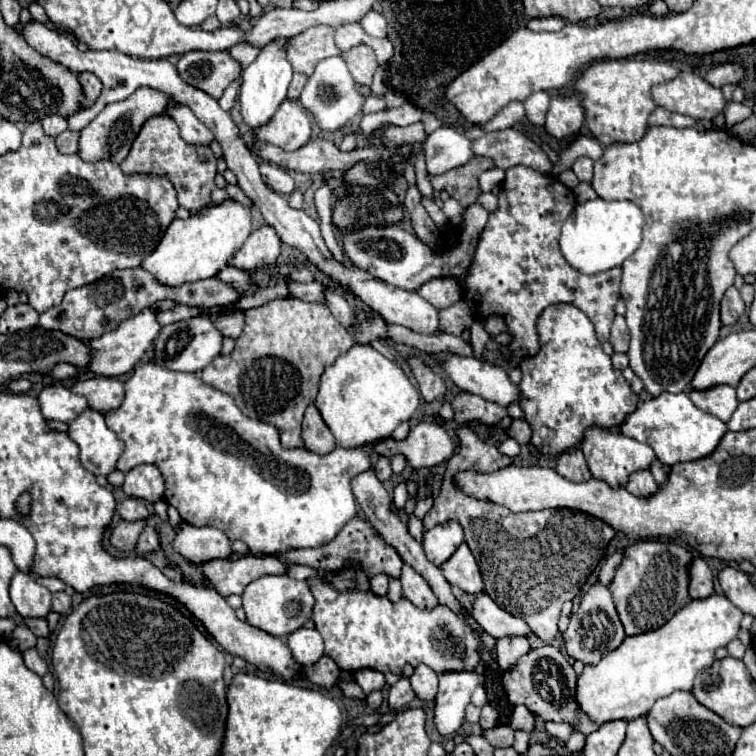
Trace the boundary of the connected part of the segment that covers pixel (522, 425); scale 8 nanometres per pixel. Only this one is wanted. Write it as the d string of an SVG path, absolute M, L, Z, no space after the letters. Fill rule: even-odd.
M515 419L509 427L509 437L517 439L521 445L529 443L531 441L531 427L527 421L521 421L521 419Z

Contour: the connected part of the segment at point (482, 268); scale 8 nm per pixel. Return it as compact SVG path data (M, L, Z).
M525 165L505 171L499 207L489 215L489 221L479 235L463 299L471 305L477 319L485 319L489 315L505 319L509 329L507 333L511 335L509 351L525 349L533 357L539 351L539 315L549 305L557 303L569 303L587 313L597 339L601 343L609 339L609 329L615 317L613 307L621 297L621 267L613 267L597 275L585 275L567 263L559 249L559 233L575 205L577 201L573 191L551 175L543 175Z

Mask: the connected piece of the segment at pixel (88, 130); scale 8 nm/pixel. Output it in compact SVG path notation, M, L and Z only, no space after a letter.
M139 87L133 95L129 95L127 99L123 101L117 101L117 103L111 103L107 105L83 131L81 131L81 139L79 139L79 155L85 159L85 161L99 161L99 159L111 159L115 163L121 163L135 137L139 135L141 127L145 125L147 119L151 117L159 117L159 115L167 115L169 107L175 107L175 99L165 93L165 91L159 91L159 89L153 89L153 87Z

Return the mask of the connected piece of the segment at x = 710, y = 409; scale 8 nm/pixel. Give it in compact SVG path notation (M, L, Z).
M717 385L715 389L707 389L703 393L689 391L689 397L701 411L715 415L723 423L731 419L739 405L739 401L735 399L735 389L729 385Z

